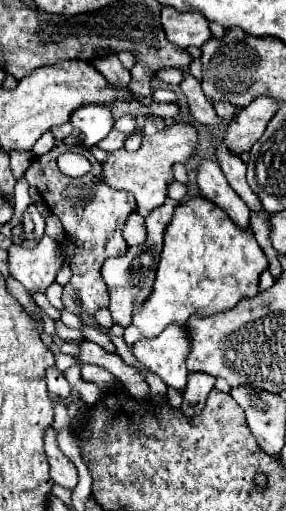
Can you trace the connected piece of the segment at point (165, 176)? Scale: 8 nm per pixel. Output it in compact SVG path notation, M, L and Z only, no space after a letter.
M187 121L165 127L155 135L143 135L143 143L135 153L129 153L125 149L107 153L107 159L101 163L103 171L99 179L113 189L125 189L133 193L137 201L137 213L147 217L167 199L167 187L169 183L173 183L173 165L189 161L189 157L197 151L197 137L197 129Z

